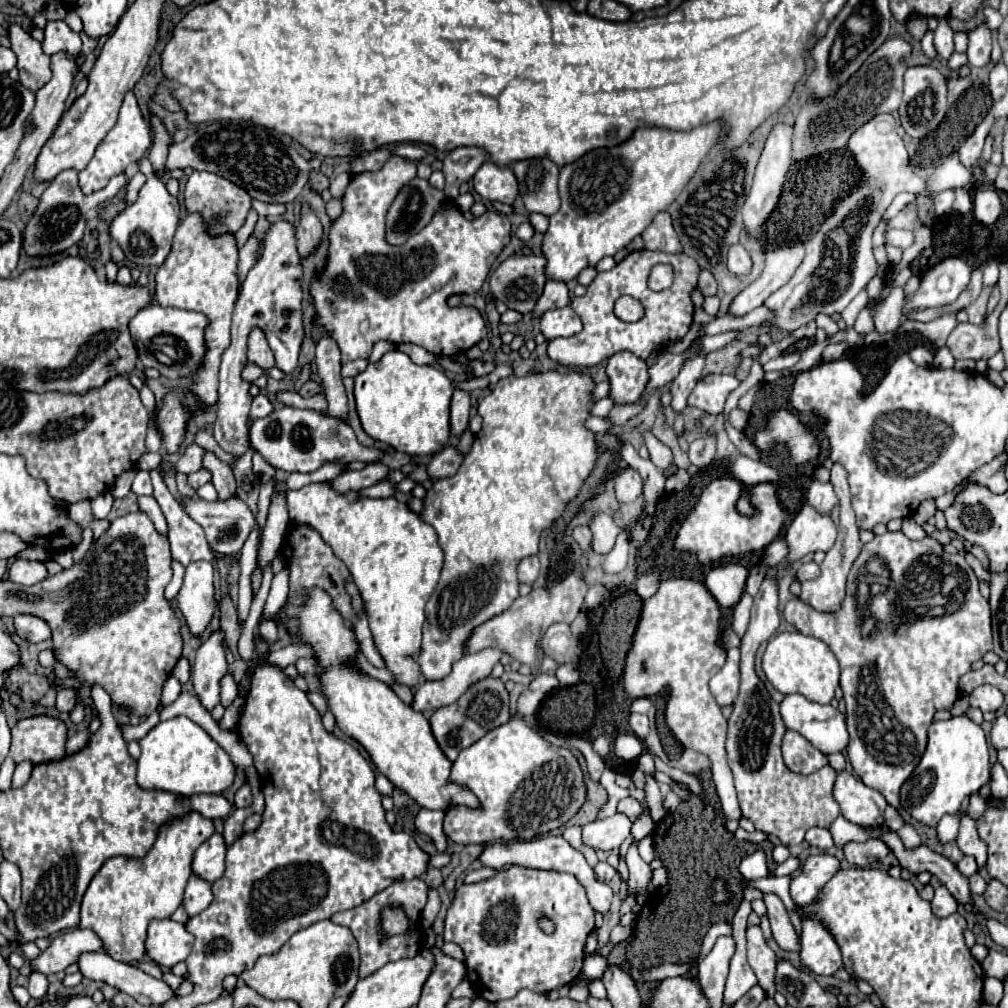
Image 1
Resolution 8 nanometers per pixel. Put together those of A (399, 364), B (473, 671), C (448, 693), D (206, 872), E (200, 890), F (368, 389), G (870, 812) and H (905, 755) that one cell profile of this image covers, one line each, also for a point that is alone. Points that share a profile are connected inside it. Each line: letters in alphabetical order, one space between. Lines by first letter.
A F
B C
D
E
G
H

